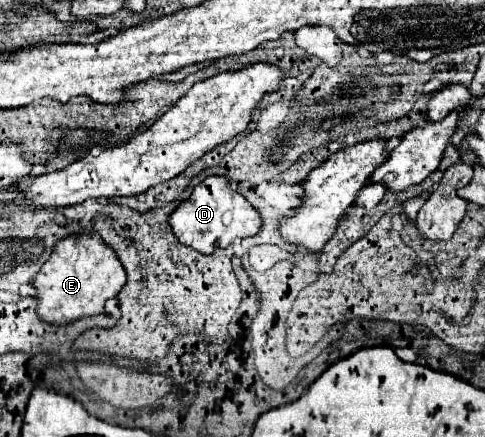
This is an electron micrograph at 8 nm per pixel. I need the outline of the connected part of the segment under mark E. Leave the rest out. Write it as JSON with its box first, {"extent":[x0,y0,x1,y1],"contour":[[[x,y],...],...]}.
{"extent":[35,235,127,325],"contour":[[[73,235],[55,243],[49,261],[35,275],[37,289],[37,315],[53,325],[67,325],[79,317],[103,313],[105,301],[117,297],[125,285],[127,275],[115,251],[97,235]]]}

